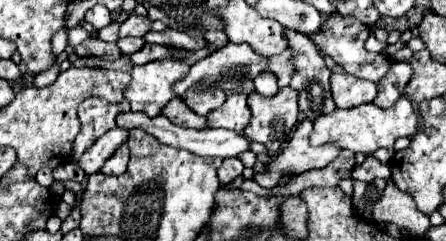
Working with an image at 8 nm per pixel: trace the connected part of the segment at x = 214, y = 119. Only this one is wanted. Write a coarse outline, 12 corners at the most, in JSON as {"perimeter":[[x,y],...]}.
{"perimeter":[[244,93],[230,95],[208,127],[244,133],[250,109]]}

